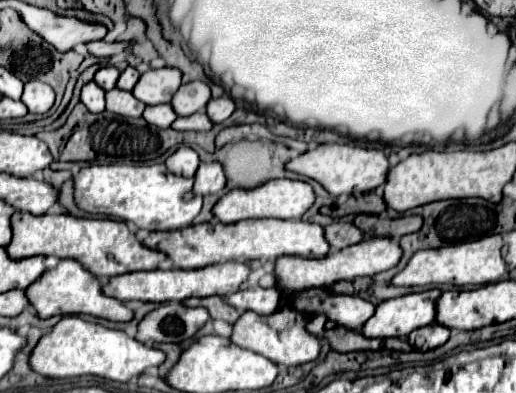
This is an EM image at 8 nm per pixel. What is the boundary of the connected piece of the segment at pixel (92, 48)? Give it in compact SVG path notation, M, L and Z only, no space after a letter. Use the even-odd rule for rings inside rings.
M92 41L86 45L88 53L94 55L94 57L112 57L112 55L118 55L122 51L128 49L128 43L106 43L106 41Z

